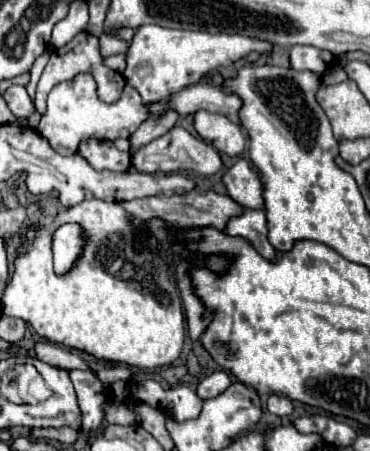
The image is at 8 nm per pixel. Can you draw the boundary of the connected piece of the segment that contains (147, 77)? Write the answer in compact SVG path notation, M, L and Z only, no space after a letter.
M146 25L136 29L136 35L126 53L128 67L124 71L124 77L128 85L132 85L140 93L150 117L134 131L134 135L130 135L132 151L162 137L176 125L178 113L168 105L170 95L200 83L206 75L210 75L210 71L216 71L218 67L224 65L232 65L234 61L244 59L252 51L272 53L272 49L274 45L270 41L246 35L228 35L228 33L212 35L206 31L182 31L158 25Z

